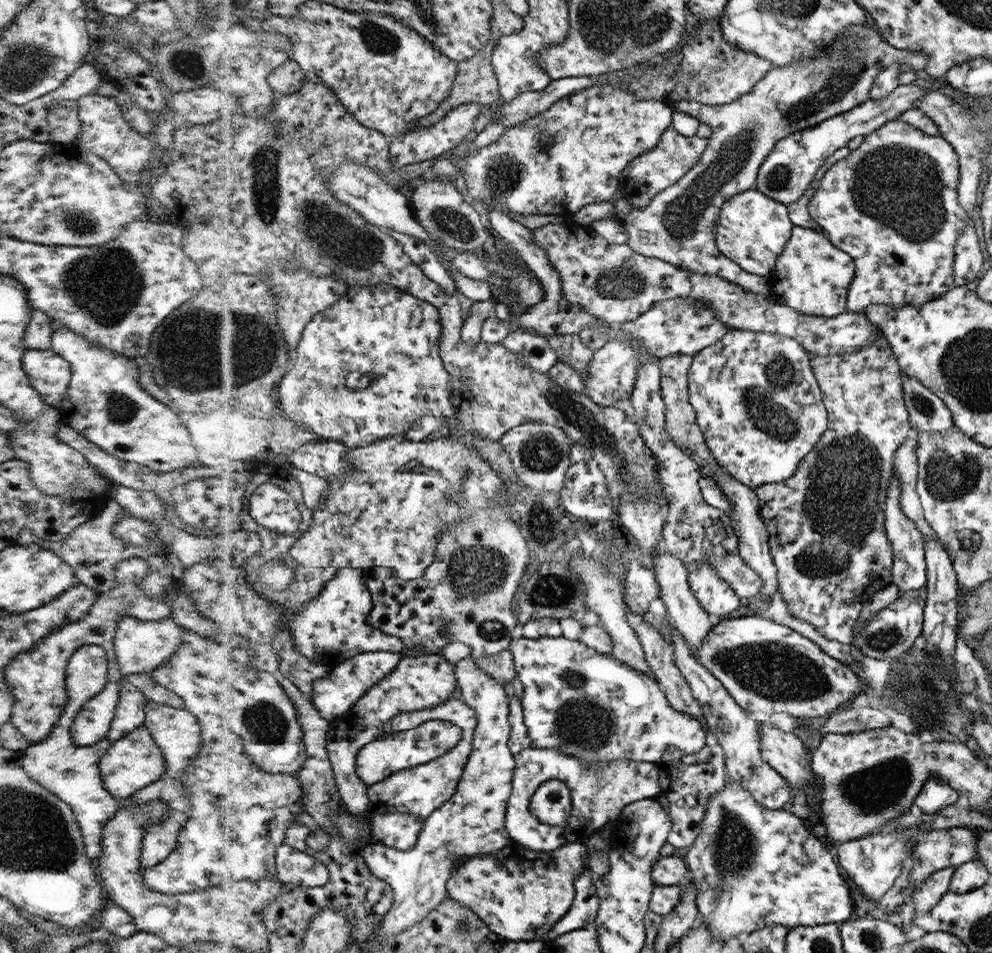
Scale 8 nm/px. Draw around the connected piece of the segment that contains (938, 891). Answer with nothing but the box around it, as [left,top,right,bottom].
[911,866,954,914]

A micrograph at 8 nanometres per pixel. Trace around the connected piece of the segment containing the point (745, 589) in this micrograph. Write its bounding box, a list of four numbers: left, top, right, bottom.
[711,554,763,602]

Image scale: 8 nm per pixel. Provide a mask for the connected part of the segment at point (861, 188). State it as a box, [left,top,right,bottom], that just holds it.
[808,118,970,313]

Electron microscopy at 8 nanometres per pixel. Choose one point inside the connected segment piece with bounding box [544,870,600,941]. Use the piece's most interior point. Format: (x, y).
(584, 910)

